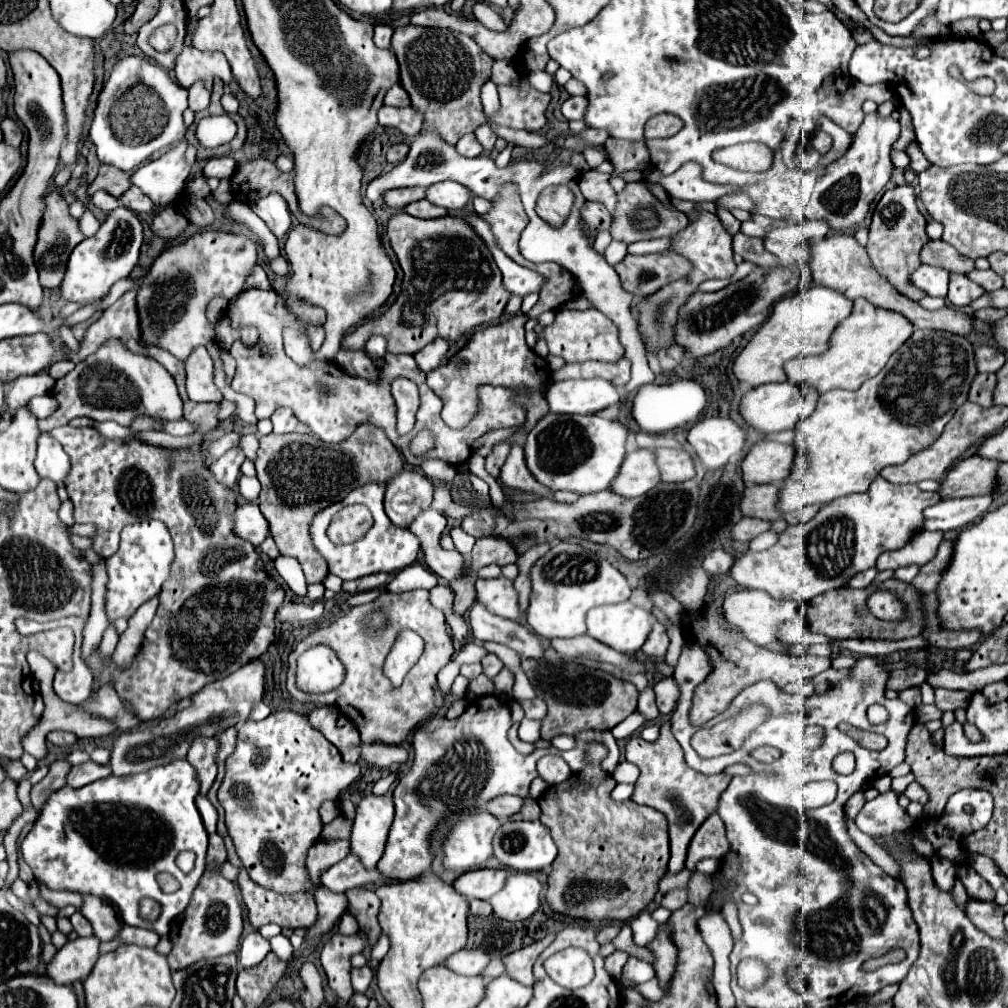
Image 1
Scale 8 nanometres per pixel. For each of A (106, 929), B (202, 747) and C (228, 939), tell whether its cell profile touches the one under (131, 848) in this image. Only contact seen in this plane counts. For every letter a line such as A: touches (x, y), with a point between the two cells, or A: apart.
A: touches (108, 903)
B: touches (195, 774)
C: touches (188, 904)

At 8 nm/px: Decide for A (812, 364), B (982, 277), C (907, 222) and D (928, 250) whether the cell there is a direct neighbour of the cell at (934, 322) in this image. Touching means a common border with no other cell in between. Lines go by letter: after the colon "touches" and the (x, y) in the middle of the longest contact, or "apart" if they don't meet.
A: touches (887, 309)
B: apart
C: touches (887, 278)
D: apart

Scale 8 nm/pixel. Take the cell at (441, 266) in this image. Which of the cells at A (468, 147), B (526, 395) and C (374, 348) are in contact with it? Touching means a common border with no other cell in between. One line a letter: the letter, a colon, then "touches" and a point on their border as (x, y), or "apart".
A: apart
B: touches (485, 325)
C: touches (384, 341)

